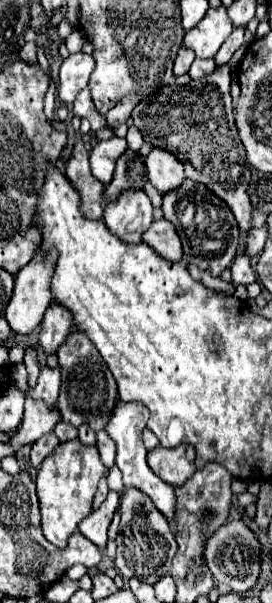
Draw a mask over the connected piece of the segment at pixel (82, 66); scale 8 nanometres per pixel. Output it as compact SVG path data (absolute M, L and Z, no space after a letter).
M76 52L70 54L60 66L60 84L58 84L58 98L64 106L72 106L74 98L82 88L88 86L88 78L94 70L92 54Z

